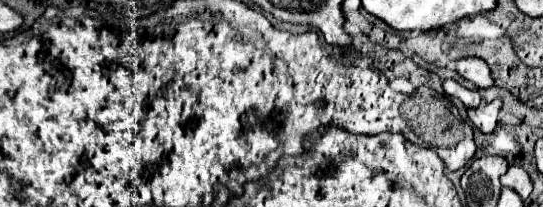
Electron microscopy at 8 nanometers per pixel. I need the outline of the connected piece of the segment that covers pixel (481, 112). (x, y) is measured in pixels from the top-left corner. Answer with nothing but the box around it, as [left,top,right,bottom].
[468,100,502,134]

